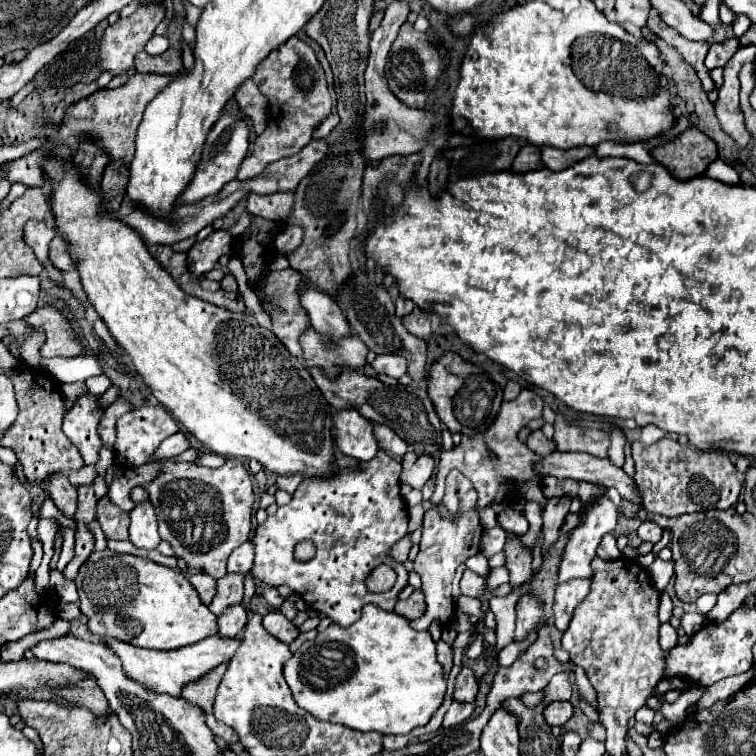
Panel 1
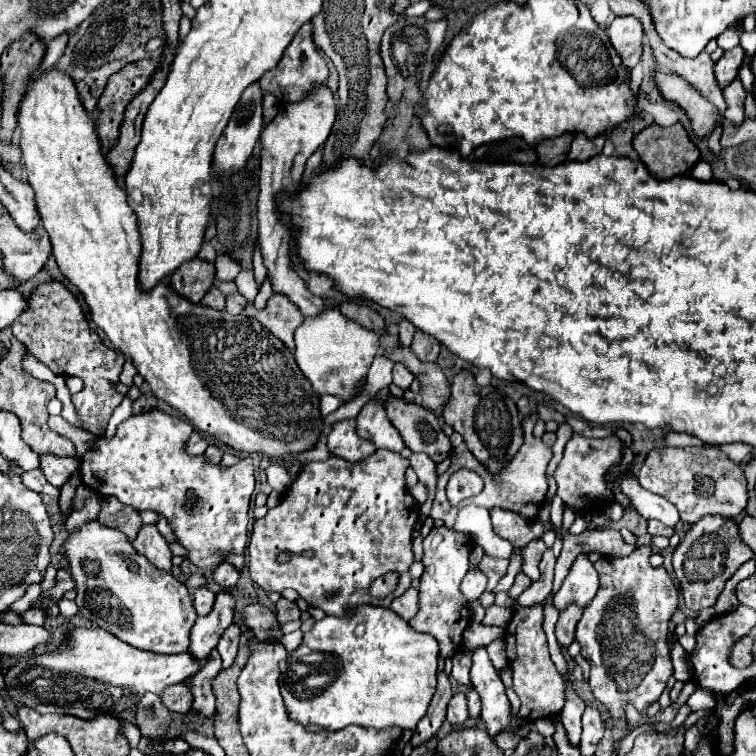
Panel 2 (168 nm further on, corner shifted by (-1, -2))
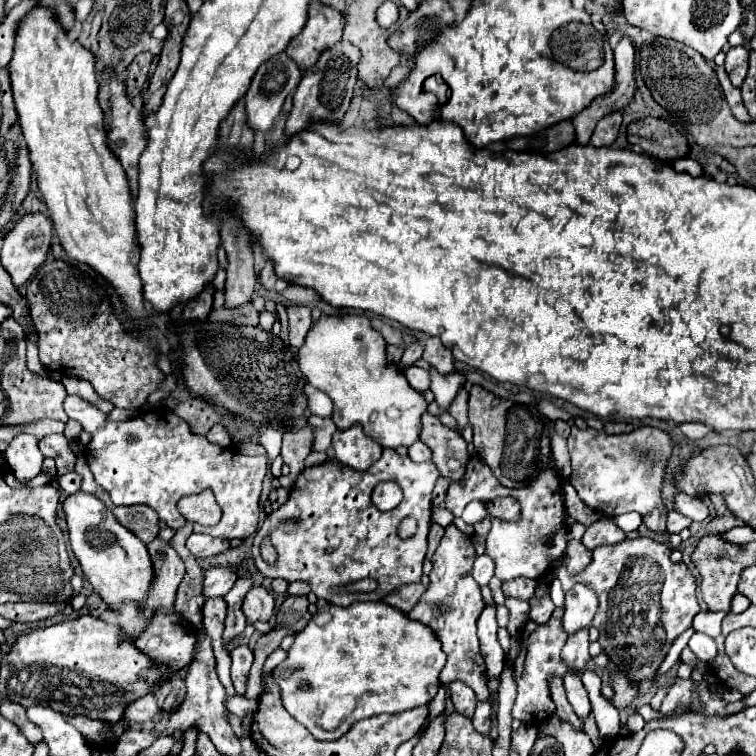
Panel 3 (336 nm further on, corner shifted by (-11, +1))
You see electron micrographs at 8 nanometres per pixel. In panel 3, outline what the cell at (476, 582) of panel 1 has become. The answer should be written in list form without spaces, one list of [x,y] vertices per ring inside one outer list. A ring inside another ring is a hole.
[[[487,554],[477,556],[475,564],[473,564],[473,578],[477,580],[477,584],[479,586],[489,584],[491,576],[493,576],[493,562],[491,562],[491,558]]]

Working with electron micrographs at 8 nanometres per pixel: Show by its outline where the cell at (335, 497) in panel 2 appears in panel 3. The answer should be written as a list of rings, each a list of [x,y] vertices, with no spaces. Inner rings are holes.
[[[385,448],[381,458],[365,472],[347,470],[347,466],[339,466],[335,460],[305,468],[297,476],[289,500],[263,522],[255,536],[253,558],[259,572],[265,578],[285,578],[289,582],[303,580],[311,584],[317,598],[339,606],[349,606],[355,600],[383,600],[395,586],[419,582],[431,524],[431,494],[439,476],[433,462],[415,464],[391,448]],[[383,480],[393,480],[403,488],[403,502],[391,512],[381,512],[371,502],[375,484]],[[407,516],[417,518],[419,530],[413,538],[401,540],[397,536],[397,526]],[[265,536],[269,536],[269,542],[277,550],[275,564],[267,564],[261,556],[261,540]],[[363,578],[377,580],[377,588],[367,594],[335,592],[337,586],[347,586]]]

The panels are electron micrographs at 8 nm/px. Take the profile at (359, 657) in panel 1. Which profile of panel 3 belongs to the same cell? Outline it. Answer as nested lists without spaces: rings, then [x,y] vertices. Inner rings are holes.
[[[353,602],[351,606],[343,608],[343,606],[335,606],[335,604],[327,604],[325,608],[321,608],[321,612],[329,612],[331,620],[323,626],[317,626],[315,618],[309,620],[309,624],[295,634],[295,642],[293,646],[287,650],[287,658],[273,670],[273,678],[281,690],[281,702],[283,708],[299,722],[303,724],[317,740],[339,740],[357,720],[361,718],[369,718],[375,714],[395,714],[395,712],[403,712],[403,710],[411,710],[415,706],[423,706],[429,704],[433,700],[433,696],[439,690],[439,672],[445,666],[445,654],[439,646],[439,640],[433,638],[433,630],[419,624],[419,622],[411,622],[403,612],[395,610],[393,606],[387,606],[385,602]]]

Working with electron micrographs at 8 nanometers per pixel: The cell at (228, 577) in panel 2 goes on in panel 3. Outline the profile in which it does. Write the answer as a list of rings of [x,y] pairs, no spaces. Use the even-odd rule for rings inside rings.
[[[209,568],[203,578],[203,596],[205,598],[223,598],[235,584],[237,574],[229,568]]]

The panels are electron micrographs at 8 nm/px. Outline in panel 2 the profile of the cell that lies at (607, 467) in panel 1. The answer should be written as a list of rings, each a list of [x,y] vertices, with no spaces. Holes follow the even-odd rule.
[[[623,475],[619,483],[619,489],[631,501],[631,505],[637,509],[637,513],[641,517],[659,519],[659,521],[663,521],[665,525],[671,525],[671,527],[677,525],[677,521],[679,521],[677,509],[669,501],[665,501],[663,497],[643,489],[637,483],[635,475]]]

